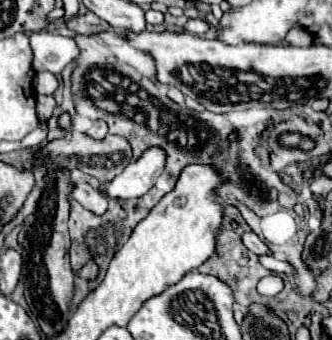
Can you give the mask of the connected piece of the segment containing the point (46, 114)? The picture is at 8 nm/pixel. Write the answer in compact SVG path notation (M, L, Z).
M37 96L37 116L41 122L47 122L53 116L55 110L55 98L53 96Z

